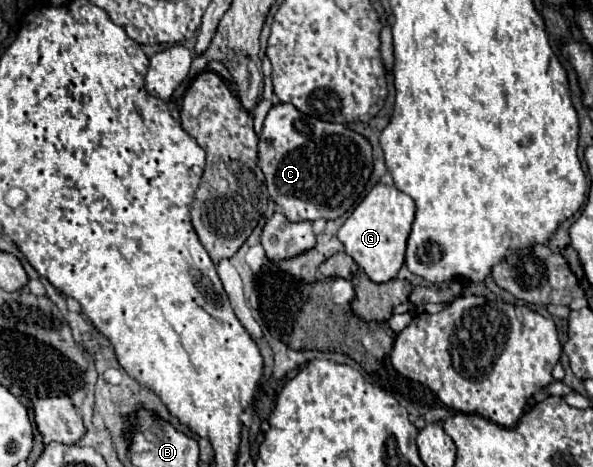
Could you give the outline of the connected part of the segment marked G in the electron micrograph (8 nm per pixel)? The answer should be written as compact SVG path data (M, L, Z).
M378 182L356 206L356 210L346 218L346 222L338 230L338 240L344 244L346 254L354 258L354 262L370 276L372 282L388 282L398 274L404 264L406 242L412 230L414 214L416 204L408 194L400 192L394 186Z

